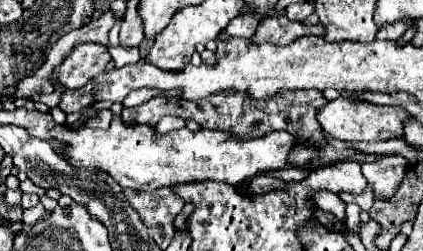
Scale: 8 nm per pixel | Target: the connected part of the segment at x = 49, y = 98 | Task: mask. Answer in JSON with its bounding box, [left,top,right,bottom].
[31,84,65,109]

